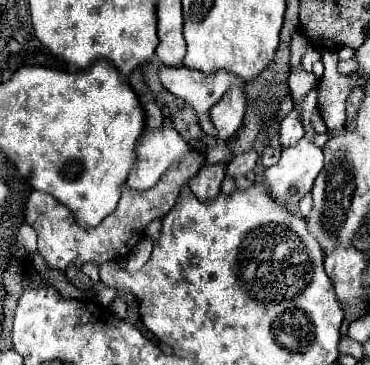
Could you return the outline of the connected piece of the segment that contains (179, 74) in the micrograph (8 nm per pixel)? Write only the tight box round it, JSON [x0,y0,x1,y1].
[160,67,240,135]

